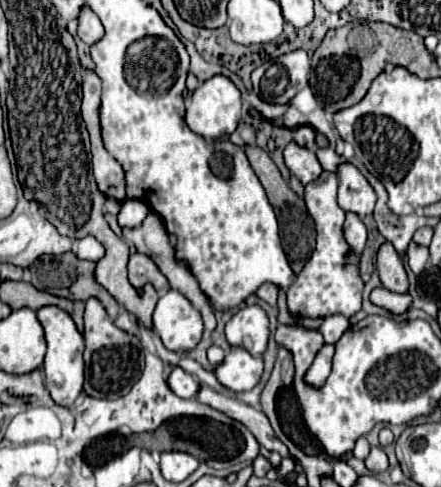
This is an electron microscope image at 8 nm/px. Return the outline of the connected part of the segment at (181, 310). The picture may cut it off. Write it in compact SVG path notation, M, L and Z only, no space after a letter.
M168 290L160 296L154 310L154 332L170 350L192 350L202 338L204 322L184 294Z

